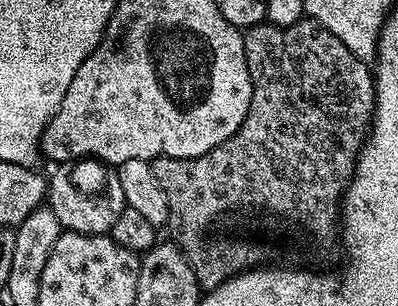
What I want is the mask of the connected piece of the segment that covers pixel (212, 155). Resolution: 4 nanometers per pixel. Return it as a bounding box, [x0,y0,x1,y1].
[151,18,376,289]

